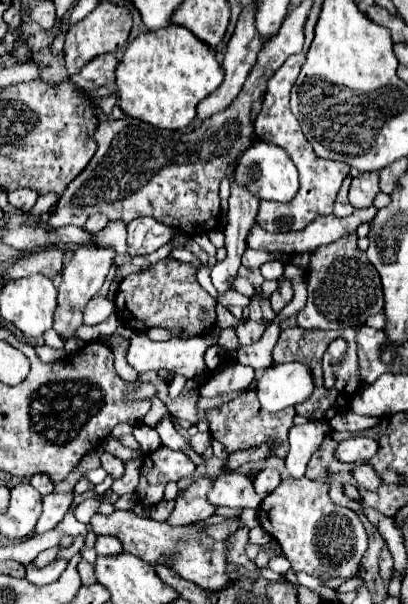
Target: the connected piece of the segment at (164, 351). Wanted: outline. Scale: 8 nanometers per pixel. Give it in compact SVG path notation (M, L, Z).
M212 328L208 334L204 336L198 336L198 338L178 338L173 337L164 342L150 342L144 334L134 334L130 338L130 348L128 348L128 354L126 354L126 360L128 364L138 372L138 374L144 374L148 370L158 370L158 368L166 368L174 374L180 374L188 380L198 380L200 378L200 384L202 380L210 374L206 362L204 362L204 354L208 350L210 344L216 344L220 336L220 328Z

